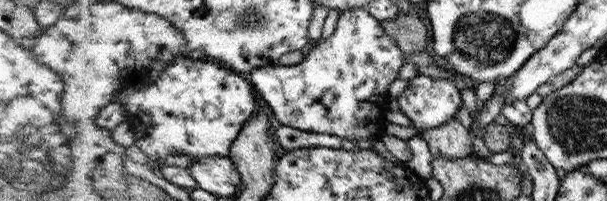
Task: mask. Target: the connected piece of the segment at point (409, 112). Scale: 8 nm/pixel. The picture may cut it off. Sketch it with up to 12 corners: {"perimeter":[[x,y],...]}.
{"perimeter":[[419,75],[397,102],[419,135],[455,119],[451,81]]}

